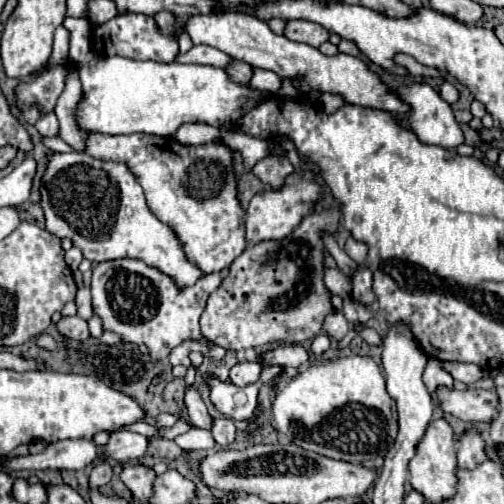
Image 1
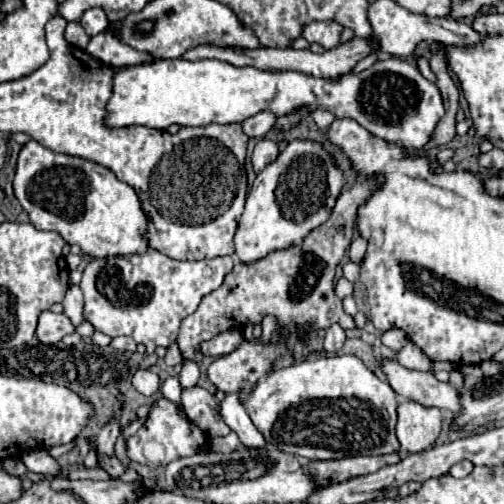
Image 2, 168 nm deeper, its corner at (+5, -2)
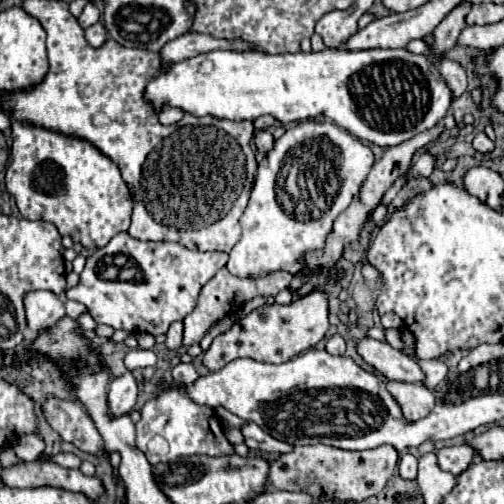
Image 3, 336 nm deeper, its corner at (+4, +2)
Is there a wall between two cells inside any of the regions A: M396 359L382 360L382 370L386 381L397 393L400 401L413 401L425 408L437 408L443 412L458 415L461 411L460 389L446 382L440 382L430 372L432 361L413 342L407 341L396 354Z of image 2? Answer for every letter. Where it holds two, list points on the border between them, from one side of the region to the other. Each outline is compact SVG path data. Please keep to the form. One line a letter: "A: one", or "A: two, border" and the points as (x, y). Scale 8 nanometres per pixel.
A: two, border (396, 358), (408, 369), (429, 372)

